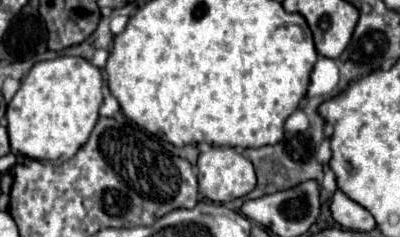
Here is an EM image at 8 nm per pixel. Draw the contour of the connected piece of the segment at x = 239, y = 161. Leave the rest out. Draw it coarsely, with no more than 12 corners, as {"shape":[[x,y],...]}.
{"shape":[[213,146],[199,156],[201,196],[221,204],[257,184],[251,160]]}

